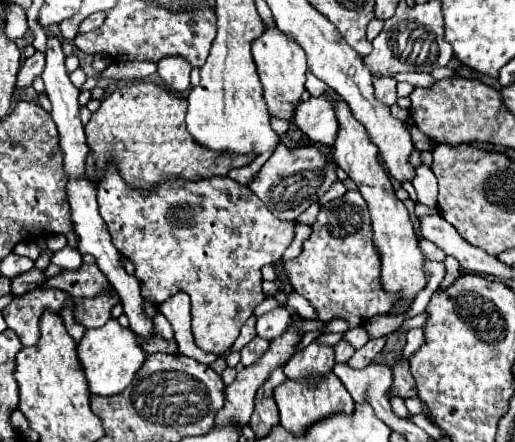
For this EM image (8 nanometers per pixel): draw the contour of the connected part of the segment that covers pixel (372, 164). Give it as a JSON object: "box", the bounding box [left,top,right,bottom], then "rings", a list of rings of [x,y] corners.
{"box":[305,71,427,303],"rings":[[[307,71],[305,89],[313,97],[319,97],[319,95],[327,93],[329,99],[333,99],[333,103],[335,103],[337,121],[339,121],[339,135],[337,135],[337,141],[333,145],[333,159],[355,181],[359,193],[363,195],[363,199],[365,199],[365,203],[369,207],[371,227],[373,227],[373,245],[375,245],[375,249],[379,253],[379,259],[381,259],[381,285],[383,285],[383,291],[385,293],[399,293],[401,301],[411,303],[415,299],[415,295],[427,283],[425,273],[423,273],[425,257],[417,247],[417,235],[413,231],[413,223],[411,223],[411,219],[407,215],[407,209],[395,197],[393,185],[391,185],[383,165],[379,163],[377,147],[371,143],[365,127],[351,115],[347,103],[333,89],[329,89],[321,79],[317,79],[311,71]]]}

